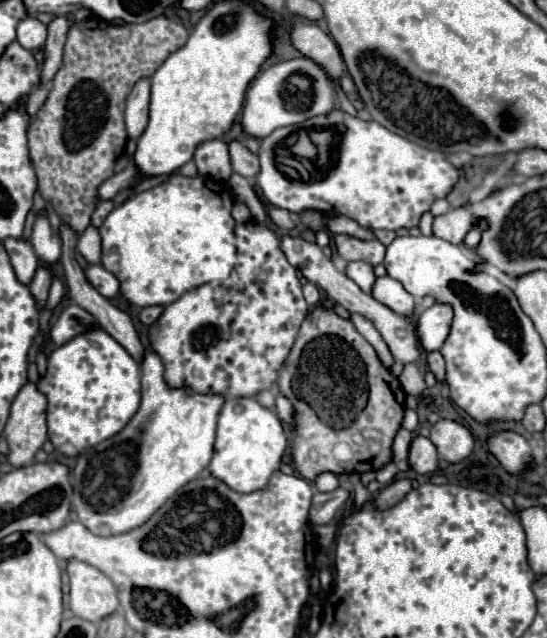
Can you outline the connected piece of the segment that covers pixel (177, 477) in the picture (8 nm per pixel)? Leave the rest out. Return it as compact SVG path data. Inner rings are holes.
M144 350L140 360L142 370L142 402L130 422L112 438L100 442L96 448L86 448L78 454L74 468L70 470L72 482L72 508L78 520L98 536L112 536L128 532L144 524L182 484L194 480L212 458L216 418L224 404L222 394L198 394L184 388L168 388L164 380L164 364L156 352Z

